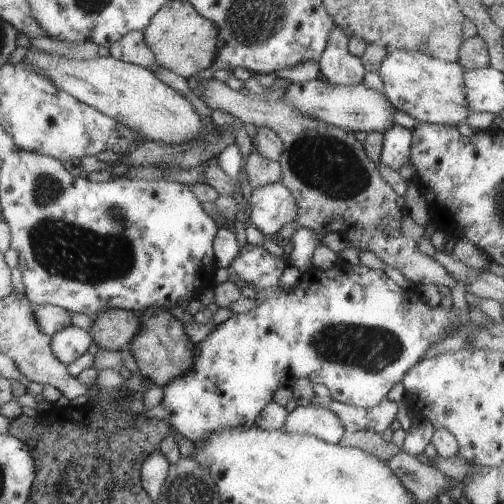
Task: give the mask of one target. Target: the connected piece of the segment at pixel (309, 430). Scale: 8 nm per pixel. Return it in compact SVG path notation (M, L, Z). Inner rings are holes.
M314 404L306 407L298 405L290 412L282 431L311 435L336 445L346 436L340 420L330 410Z

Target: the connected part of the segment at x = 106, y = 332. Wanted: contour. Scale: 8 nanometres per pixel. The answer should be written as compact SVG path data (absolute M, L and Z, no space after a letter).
M109 309L93 321L94 327L88 332L93 342L106 351L128 347L141 332L141 318L131 311Z

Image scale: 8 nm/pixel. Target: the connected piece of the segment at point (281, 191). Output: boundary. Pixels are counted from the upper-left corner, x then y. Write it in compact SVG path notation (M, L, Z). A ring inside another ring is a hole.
M281 183L257 189L251 197L250 224L264 235L276 235L284 225L299 216L297 200Z

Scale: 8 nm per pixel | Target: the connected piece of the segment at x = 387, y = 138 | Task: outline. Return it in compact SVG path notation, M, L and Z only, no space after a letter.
M393 124L383 135L383 146L379 166L385 165L394 171L402 171L404 164L410 163L413 132L408 128Z

